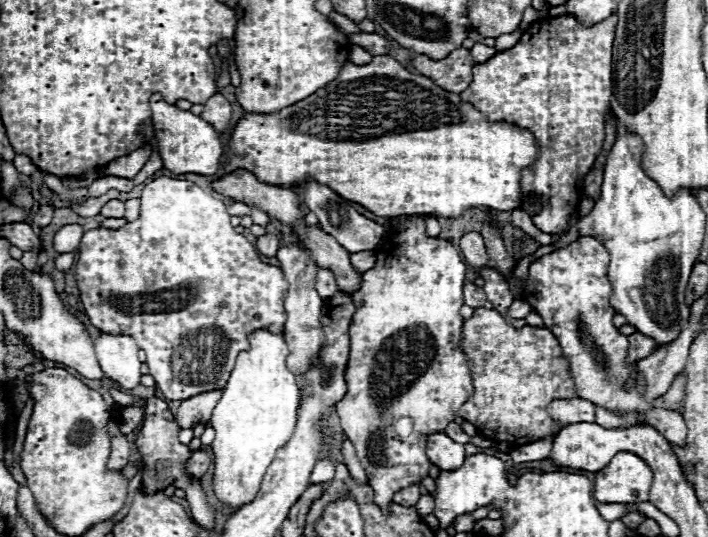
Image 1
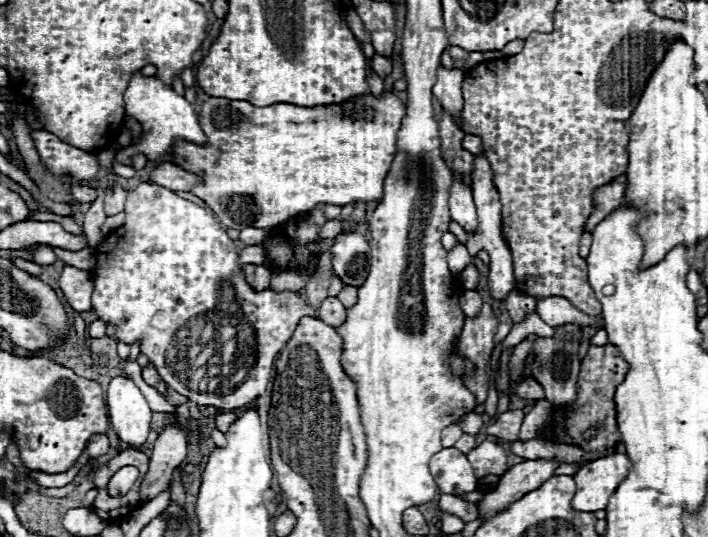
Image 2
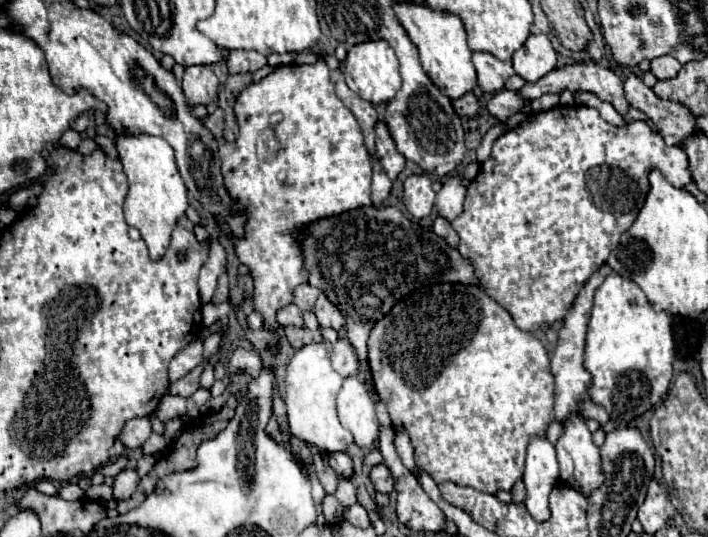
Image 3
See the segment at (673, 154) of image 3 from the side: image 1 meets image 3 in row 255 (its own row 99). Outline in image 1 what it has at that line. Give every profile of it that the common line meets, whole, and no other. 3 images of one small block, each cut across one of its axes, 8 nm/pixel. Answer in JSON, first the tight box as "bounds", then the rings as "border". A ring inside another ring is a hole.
{"bounds":[460,14,616,236],"border":[[[570,14],[542,18],[522,34],[520,42],[514,48],[498,52],[484,64],[476,64],[472,70],[472,84],[460,94],[462,102],[472,102],[472,106],[482,112],[488,122],[504,120],[534,134],[538,156],[534,164],[522,172],[520,188],[524,202],[532,198],[546,202],[542,210],[532,216],[532,222],[536,224],[536,228],[552,236],[562,234],[570,216],[578,214],[584,176],[590,172],[606,136],[606,118],[610,114],[612,94],[612,42],[616,24],[616,14],[594,26],[584,26]]]}

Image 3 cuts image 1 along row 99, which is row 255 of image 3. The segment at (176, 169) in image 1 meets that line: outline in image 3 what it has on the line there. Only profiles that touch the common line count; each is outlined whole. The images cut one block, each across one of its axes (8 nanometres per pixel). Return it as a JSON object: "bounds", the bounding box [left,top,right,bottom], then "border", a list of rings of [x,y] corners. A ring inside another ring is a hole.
{"bounds":[116,134,188,260],"border":[[[118,134],[116,140],[118,158],[124,166],[124,174],[128,178],[130,190],[124,202],[124,216],[130,226],[136,226],[148,244],[150,256],[154,260],[160,260],[168,248],[170,232],[176,226],[176,220],[186,212],[188,198],[186,198],[186,186],[180,178],[174,150],[172,146],[158,136],[150,134]]]}

